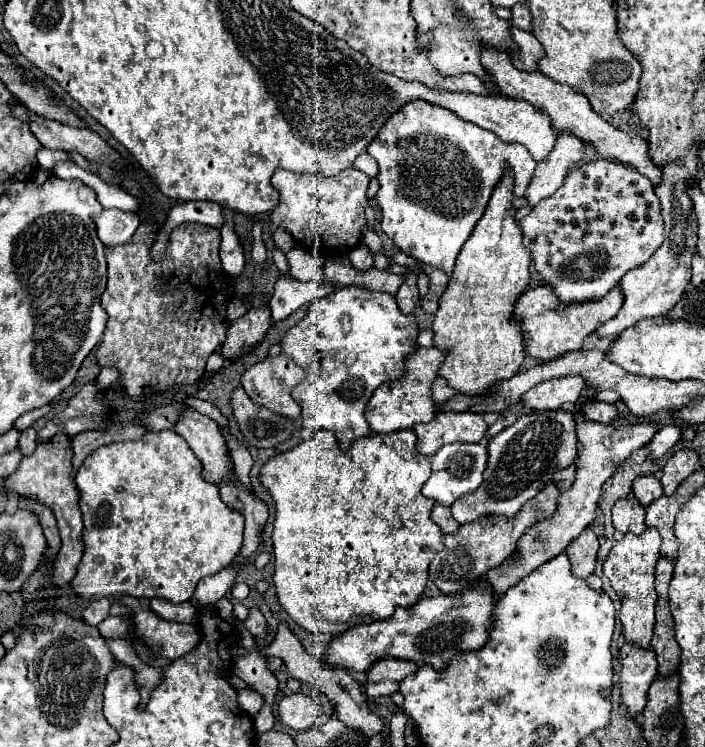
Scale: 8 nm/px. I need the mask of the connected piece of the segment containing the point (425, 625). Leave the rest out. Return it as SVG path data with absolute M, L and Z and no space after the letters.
M472 585L454 595L438 595L432 599L420 599L414 607L398 607L390 619L358 625L338 637L334 637L322 661L334 669L366 671L374 661L382 657L410 659L418 665L442 667L458 649L480 649L488 641L490 619L496 601L490 601L490 593L478 593Z

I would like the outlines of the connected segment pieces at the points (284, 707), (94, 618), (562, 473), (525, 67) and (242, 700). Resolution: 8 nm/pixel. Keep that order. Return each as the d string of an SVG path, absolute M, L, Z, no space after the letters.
M292 693L286 695L278 703L278 717L280 723L294 729L294 731L306 731L312 727L316 717L320 715L322 707L304 693Z
M98 599L98 601L92 601L88 603L88 607L84 609L82 613L82 619L88 623L88 625L98 625L100 621L104 621L106 617L110 615L110 599Z
M574 465L566 467L566 469L558 469L554 473L554 483L558 485L558 489L564 493L566 489L570 489L570 485L574 483Z
M510 27L512 33L512 41L516 45L516 49L510 51L512 63L516 69L522 71L534 71L536 69L536 61L540 61L542 57L542 45L536 41L536 37L528 31L522 31L518 27Z
M238 689L238 705L240 705L250 717L254 717L254 715L262 709L264 699L262 699L262 695L258 695L256 691Z

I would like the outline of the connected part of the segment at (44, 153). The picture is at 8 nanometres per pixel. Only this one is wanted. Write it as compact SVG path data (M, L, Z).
M42 147L42 149L36 153L36 159L38 159L38 163L40 163L44 169L52 171L58 161L70 159L70 157L68 157L64 151L50 151L50 149L44 149L44 147Z

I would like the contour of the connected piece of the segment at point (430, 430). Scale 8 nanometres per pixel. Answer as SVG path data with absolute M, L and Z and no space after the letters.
M444 411L444 413L438 413L430 423L414 425L414 433L418 437L416 449L418 453L432 457L442 445L448 445L448 443L456 443L456 441L478 443L484 437L486 429L488 425L484 417L478 413Z

